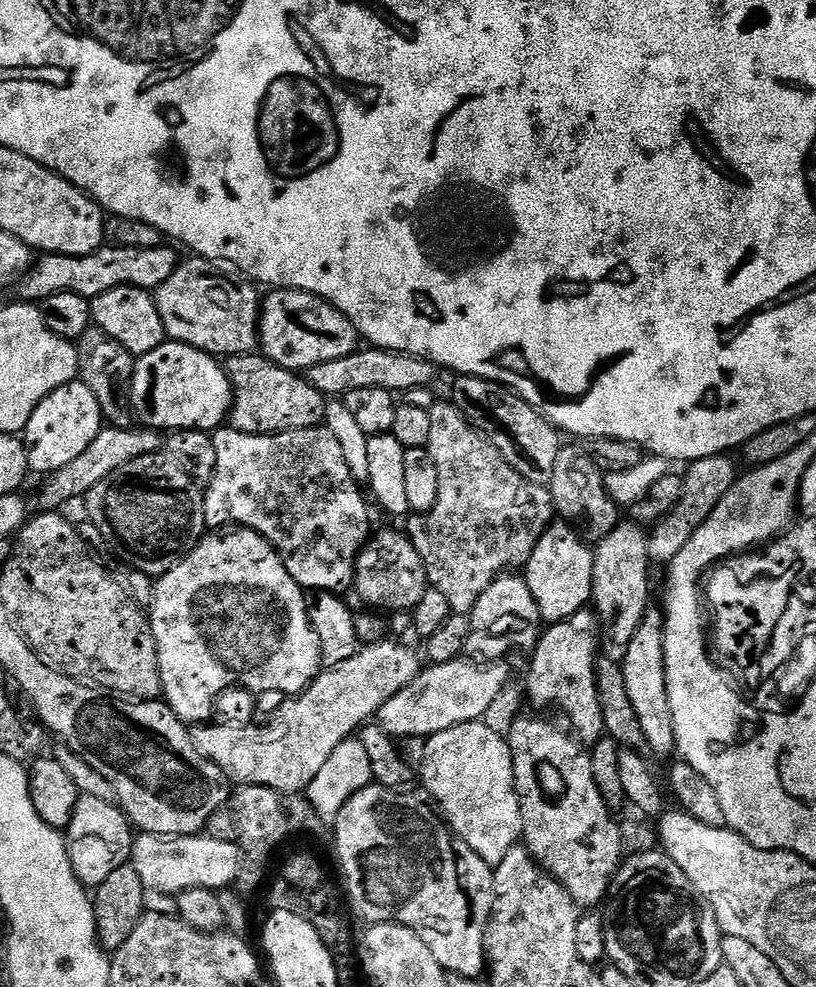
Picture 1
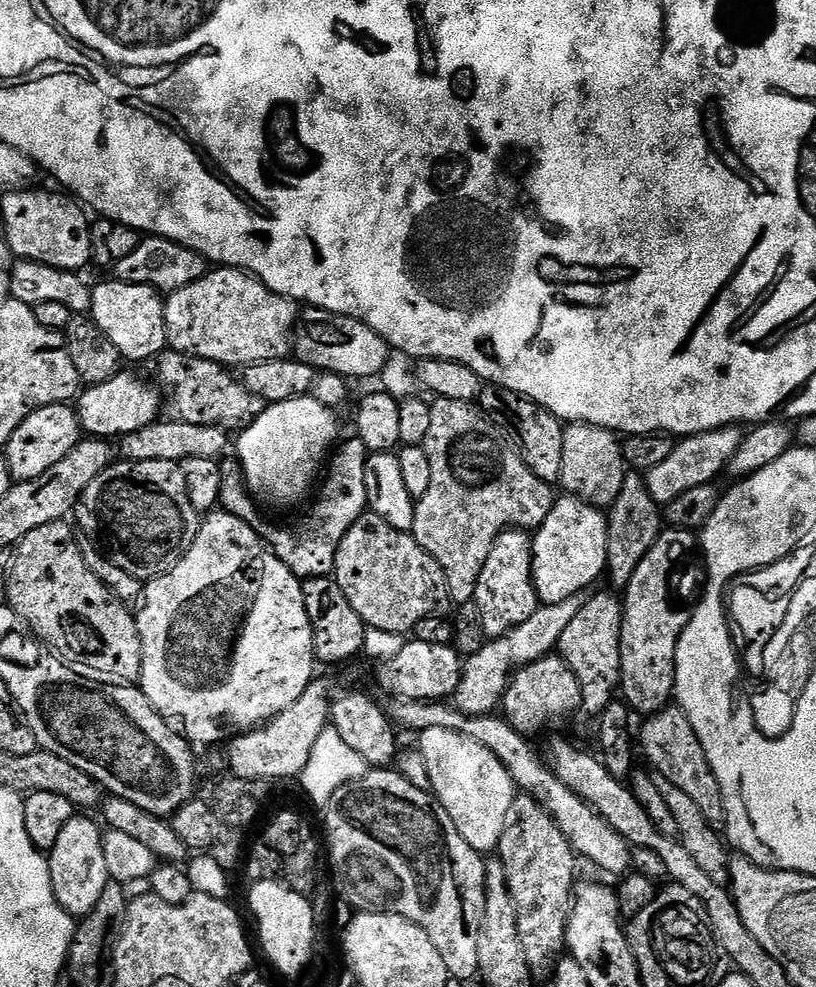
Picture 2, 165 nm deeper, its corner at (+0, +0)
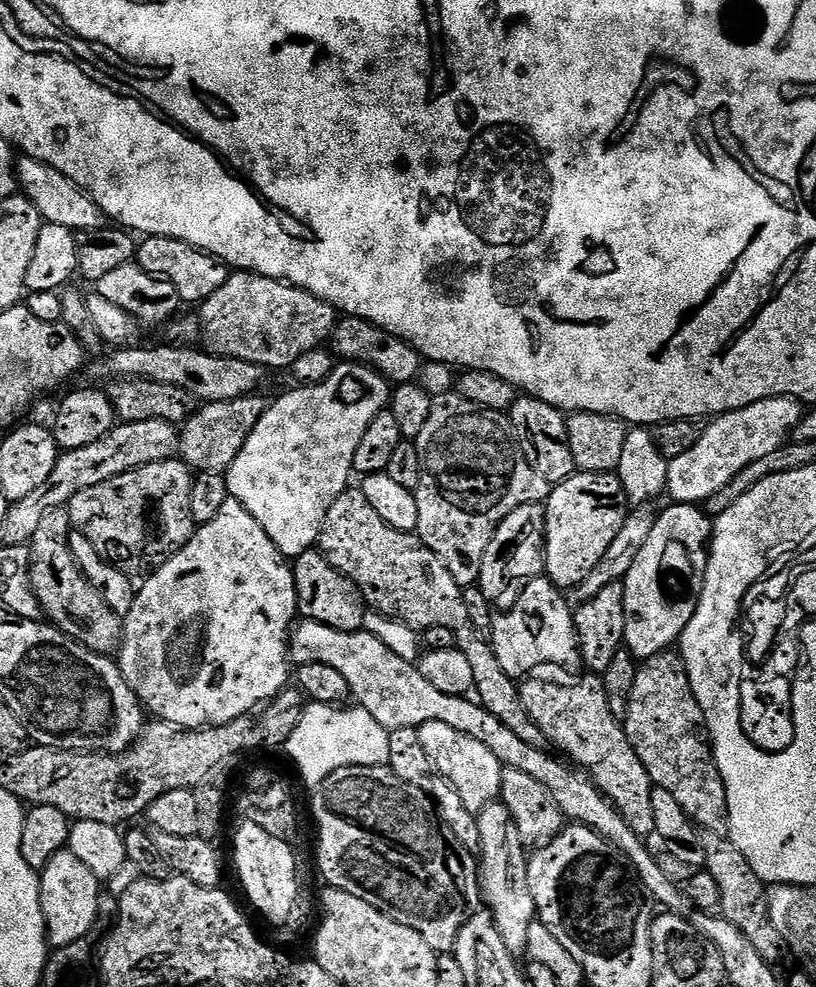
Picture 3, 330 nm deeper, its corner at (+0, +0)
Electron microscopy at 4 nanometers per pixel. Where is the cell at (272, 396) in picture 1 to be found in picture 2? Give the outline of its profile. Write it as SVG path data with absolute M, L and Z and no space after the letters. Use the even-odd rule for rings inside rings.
M165 350L147 361L146 368L149 372L147 375L155 381L162 393L162 408L169 420L191 424L219 424L225 430L243 430L250 427L266 407L264 401L244 385L239 375L231 376L228 373L231 371L222 364Z

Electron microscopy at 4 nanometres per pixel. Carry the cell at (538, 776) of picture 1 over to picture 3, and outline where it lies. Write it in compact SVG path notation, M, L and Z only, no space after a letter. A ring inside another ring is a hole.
M547 578L529 580L513 602L512 607L501 611L492 621L492 639L490 641L494 650L494 658L498 658L498 666L506 670L511 680L520 682L531 677L535 668L544 668L553 664L556 668L580 668L580 643L576 637L576 617L573 605L568 605L568 600L561 589L555 588Z

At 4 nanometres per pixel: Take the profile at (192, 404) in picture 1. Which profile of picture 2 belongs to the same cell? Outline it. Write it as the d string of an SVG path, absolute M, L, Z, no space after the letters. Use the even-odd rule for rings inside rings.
M122 370L106 382L85 387L74 404L81 429L92 438L123 438L134 430L142 430L142 426L156 423L162 412L162 396L144 380Z

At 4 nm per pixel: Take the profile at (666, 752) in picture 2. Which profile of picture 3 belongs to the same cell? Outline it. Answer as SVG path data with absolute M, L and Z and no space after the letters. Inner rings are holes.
M675 651L661 652L637 667L634 690L628 695L628 709L622 723L630 746L634 746L634 754L646 766L653 785L667 790L678 806L686 810L692 823L703 831L727 833L726 786L712 757L702 706L694 698L684 661Z

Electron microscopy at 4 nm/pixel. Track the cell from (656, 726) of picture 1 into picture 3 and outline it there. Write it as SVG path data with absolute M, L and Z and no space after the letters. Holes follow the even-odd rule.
M695 504L669 505L657 515L650 538L646 538L638 559L622 581L626 606L624 648L640 662L669 651L679 641L698 610L708 569L713 521L703 507Z

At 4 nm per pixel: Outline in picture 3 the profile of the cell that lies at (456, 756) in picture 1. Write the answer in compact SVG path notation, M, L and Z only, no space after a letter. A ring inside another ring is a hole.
M426 722L418 731L422 738L422 750L426 750L426 758L430 758L436 774L452 787L458 798L462 798L468 812L478 814L499 797L504 768L498 758L486 750L486 746L442 722Z

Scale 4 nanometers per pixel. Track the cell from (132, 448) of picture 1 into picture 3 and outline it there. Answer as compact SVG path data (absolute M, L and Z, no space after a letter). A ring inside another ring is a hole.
M260 394L234 398L226 402L205 403L197 407L191 418L185 420L182 425L179 455L184 463L197 473L227 473L234 458L238 458L242 446L246 446L246 438L250 438L254 426L258 426L265 407L266 400L263 400Z

